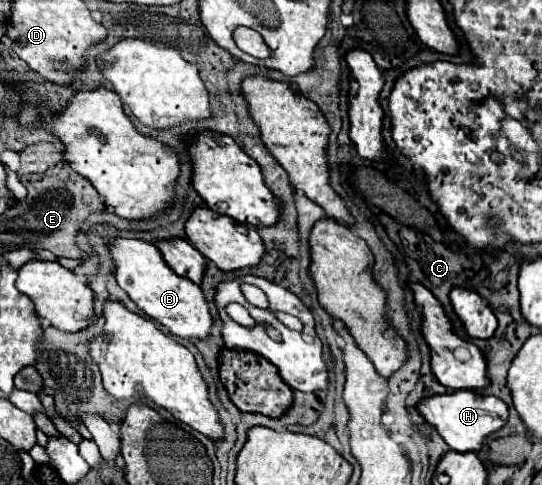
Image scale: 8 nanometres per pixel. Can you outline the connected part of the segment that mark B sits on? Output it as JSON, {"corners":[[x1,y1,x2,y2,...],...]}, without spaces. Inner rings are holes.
{"corners":[[117,238,111,246,111,254,117,262,117,284,129,294,129,298,149,316,157,318,161,326,165,326,171,334,179,338,195,338,195,340,207,340,211,334,213,318,207,306,207,300,197,284,193,284,187,278,177,276,167,262,163,262,161,252,157,246,147,244,143,240,131,240,131,238]]}

